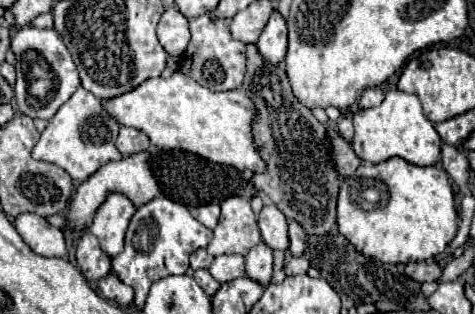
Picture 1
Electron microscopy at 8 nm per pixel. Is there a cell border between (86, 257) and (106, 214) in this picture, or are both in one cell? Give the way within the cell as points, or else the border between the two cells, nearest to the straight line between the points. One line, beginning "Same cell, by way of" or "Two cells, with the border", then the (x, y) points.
Two cells, with the border (87, 231), (91, 232), (93, 235), (95, 235), (95, 237), (97, 237), (101, 249), (103, 249), (103, 251), (110, 258), (112, 258)

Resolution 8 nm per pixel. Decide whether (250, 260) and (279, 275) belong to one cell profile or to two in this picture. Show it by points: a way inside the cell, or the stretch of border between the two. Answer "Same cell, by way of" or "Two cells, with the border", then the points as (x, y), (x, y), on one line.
Two cells, with the border (272, 250), (272, 254), (274, 257), (273, 276), (271, 279), (272, 282)

